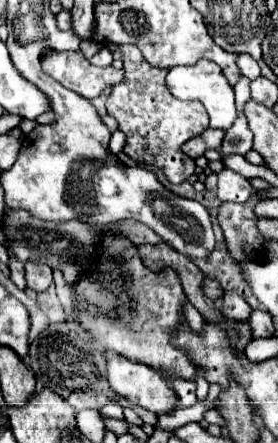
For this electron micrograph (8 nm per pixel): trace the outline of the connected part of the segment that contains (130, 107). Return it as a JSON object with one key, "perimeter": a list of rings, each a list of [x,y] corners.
{"perimeter":[[[106,45],[110,51],[122,53],[124,81],[112,87],[112,93],[106,101],[108,115],[118,119],[120,131],[126,133],[128,141],[124,153],[134,161],[146,167],[158,167],[170,179],[170,183],[184,183],[194,173],[194,159],[182,153],[182,143],[200,135],[208,129],[206,109],[198,101],[180,101],[172,97],[166,87],[166,69],[152,67],[142,59],[142,53],[134,45]]]}

